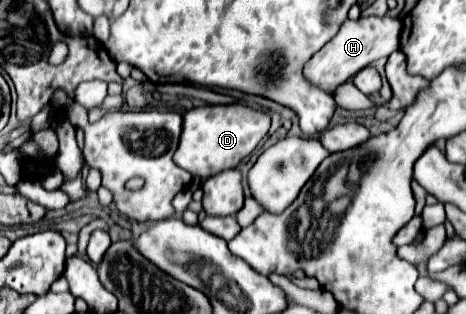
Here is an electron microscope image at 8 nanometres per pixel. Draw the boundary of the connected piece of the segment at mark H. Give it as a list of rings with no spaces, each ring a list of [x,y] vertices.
[[[369,16],[359,20],[345,20],[339,28],[339,32],[303,66],[303,76],[309,84],[333,92],[337,86],[341,86],[347,78],[355,76],[361,68],[369,66],[373,60],[387,58],[395,50],[399,49],[399,34],[401,34],[401,22],[399,18],[387,18],[387,16]]]

